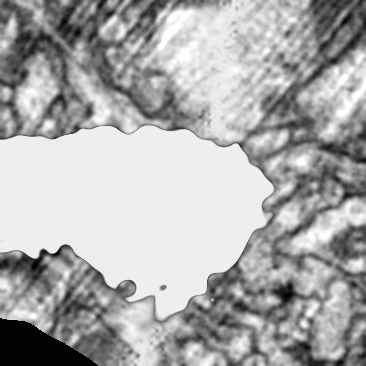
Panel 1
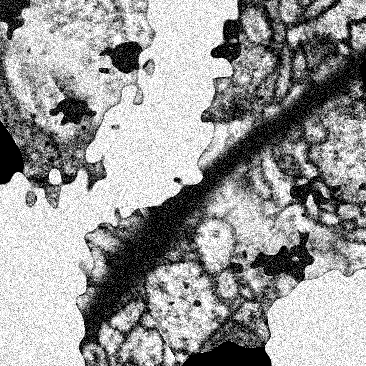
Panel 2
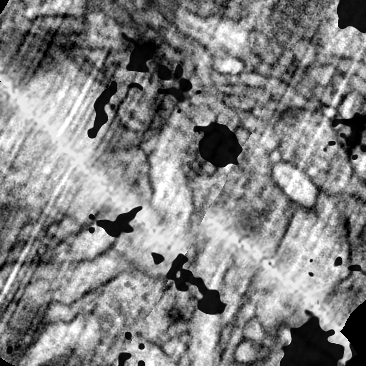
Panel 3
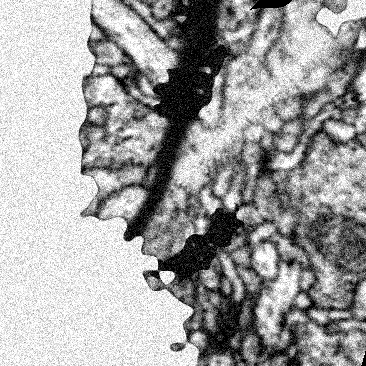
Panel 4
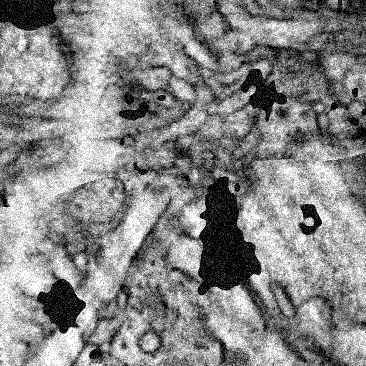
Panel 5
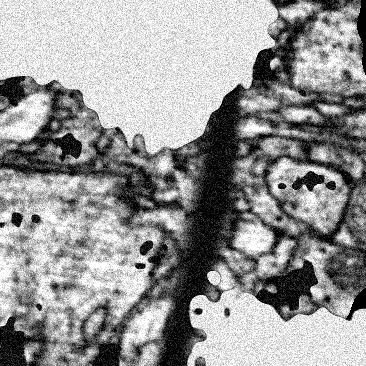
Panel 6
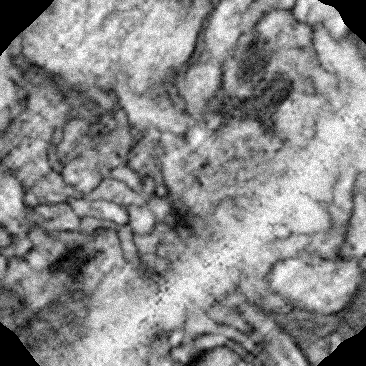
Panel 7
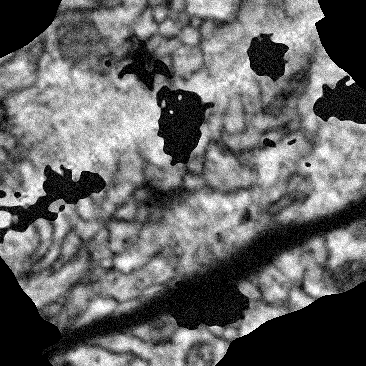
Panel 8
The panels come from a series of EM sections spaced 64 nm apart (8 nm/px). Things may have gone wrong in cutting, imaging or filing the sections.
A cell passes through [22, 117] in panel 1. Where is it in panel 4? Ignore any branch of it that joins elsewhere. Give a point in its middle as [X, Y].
[274, 302]

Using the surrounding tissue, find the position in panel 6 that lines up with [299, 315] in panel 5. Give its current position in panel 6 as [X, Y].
[81, 328]

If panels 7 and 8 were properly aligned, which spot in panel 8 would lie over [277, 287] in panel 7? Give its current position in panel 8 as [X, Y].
[93, 300]

